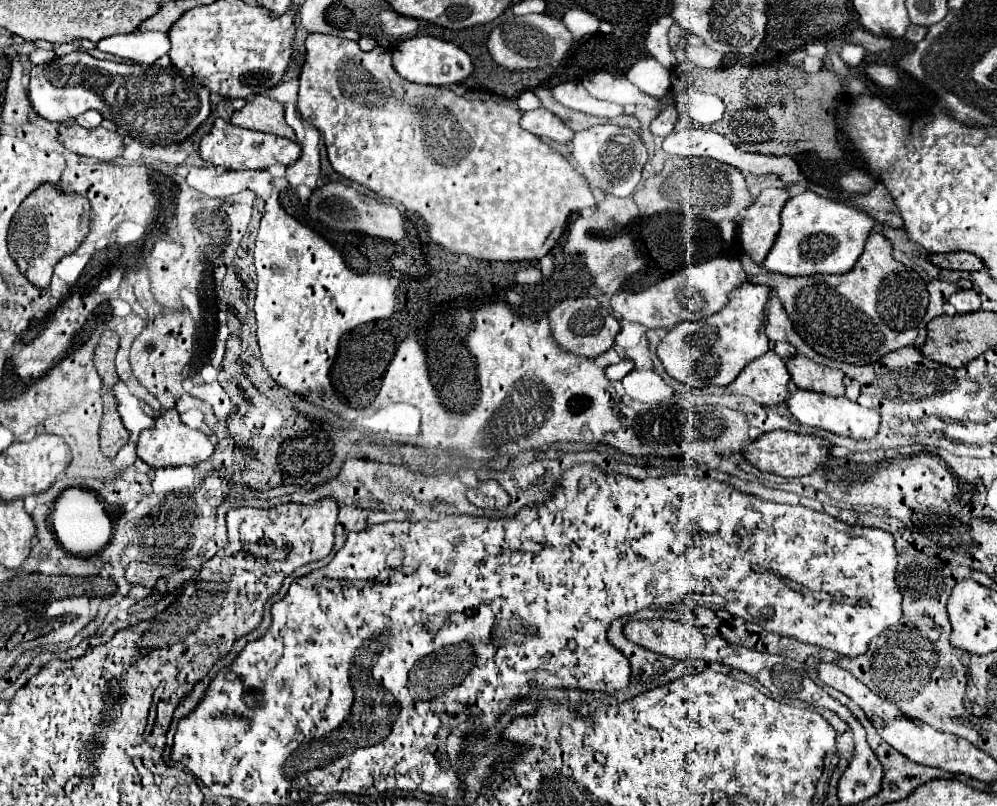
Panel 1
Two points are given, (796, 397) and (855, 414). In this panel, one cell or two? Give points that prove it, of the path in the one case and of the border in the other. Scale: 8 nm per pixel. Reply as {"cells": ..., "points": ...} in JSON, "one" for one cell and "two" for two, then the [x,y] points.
{"cells":"one","points":[[852,414]]}

